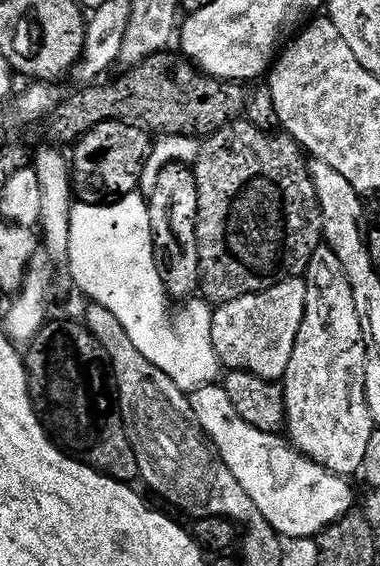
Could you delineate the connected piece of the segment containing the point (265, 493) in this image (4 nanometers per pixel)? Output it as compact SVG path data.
M225 386L197 387L195 391L189 392L188 398L192 405L192 413L196 413L196 421L200 425L200 429L210 438L214 450L222 458L224 465L228 465L228 469L232 469L232 477L236 477L236 481L240 481L244 493L248 493L248 497L252 497L252 505L256 505L256 509L260 509L264 521L268 521L268 525L272 525L272 529L279 535L288 538L313 539L332 526L337 519L341 519L342 516L349 515L355 510L354 491L346 484L349 482L343 476L334 475L328 468L313 463L307 455L303 455L287 442L281 434L264 433L260 429L256 429L256 425L248 425L248 421L244 421L244 417L240 417L240 413L236 413L236 408L228 398Z

